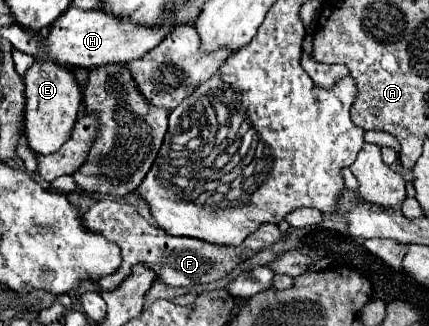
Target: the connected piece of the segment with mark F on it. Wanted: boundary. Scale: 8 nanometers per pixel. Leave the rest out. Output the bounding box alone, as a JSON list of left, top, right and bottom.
[80,199,284,291]

